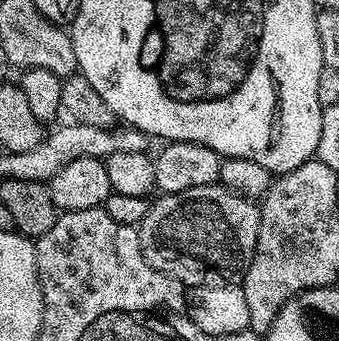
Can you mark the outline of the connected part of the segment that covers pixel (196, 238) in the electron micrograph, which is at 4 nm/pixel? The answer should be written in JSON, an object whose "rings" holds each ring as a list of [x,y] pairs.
{"rings":[[[219,184],[157,199],[138,227],[142,256],[151,266],[188,288],[236,284],[243,279],[256,251],[260,227],[260,207],[253,199]]]}

